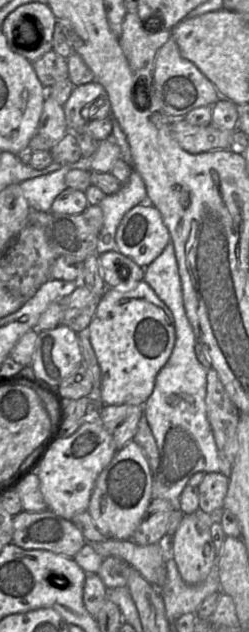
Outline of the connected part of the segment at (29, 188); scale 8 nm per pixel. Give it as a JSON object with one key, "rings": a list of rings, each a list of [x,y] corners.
{"rings":[[[63,165],[58,171],[21,182],[30,208],[49,212],[55,198],[67,188],[65,176],[71,169],[72,166]]]}

